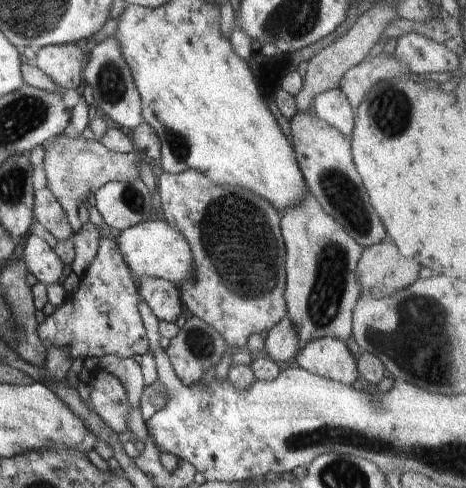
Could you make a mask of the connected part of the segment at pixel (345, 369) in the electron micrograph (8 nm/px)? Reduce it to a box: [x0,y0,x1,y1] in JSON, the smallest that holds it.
[297,337,361,386]

